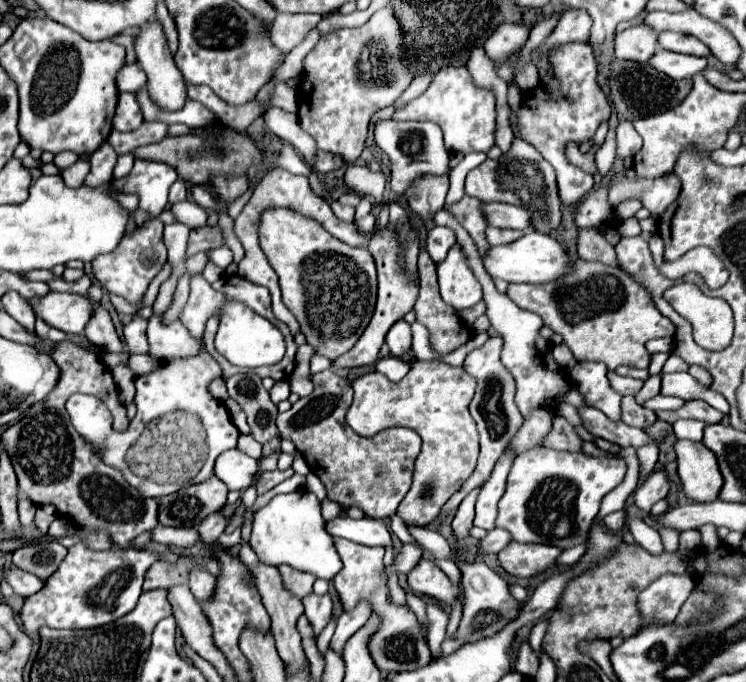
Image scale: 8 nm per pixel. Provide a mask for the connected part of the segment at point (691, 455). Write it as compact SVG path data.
M678 440L674 452L684 494L694 502L716 500L724 480L714 452L710 452L702 442L692 440Z

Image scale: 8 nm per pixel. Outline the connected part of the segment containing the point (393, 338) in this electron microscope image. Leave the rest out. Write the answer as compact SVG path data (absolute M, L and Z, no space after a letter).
M400 320L396 322L388 336L386 336L386 344L390 346L390 352L392 356L404 356L410 346L412 346L412 330L410 330L410 324L406 320Z

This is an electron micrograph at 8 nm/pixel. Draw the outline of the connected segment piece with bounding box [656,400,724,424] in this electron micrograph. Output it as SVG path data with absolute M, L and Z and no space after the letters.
M688 400L682 408L678 410L672 410L672 412L656 412L658 418L662 418L664 422L668 424L674 424L676 420L682 420L682 418L696 418L696 420L702 420L706 424L716 424L722 420L722 412L714 410L710 404L706 404L704 400Z

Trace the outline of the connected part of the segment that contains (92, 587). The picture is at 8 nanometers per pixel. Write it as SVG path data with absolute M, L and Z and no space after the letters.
M84 542L72 546L60 568L48 578L48 582L20 608L20 628L30 634L38 634L42 626L48 628L98 628L128 614L142 594L142 582L146 570L160 560L160 554L148 550L124 550L112 548L106 552L92 550Z

